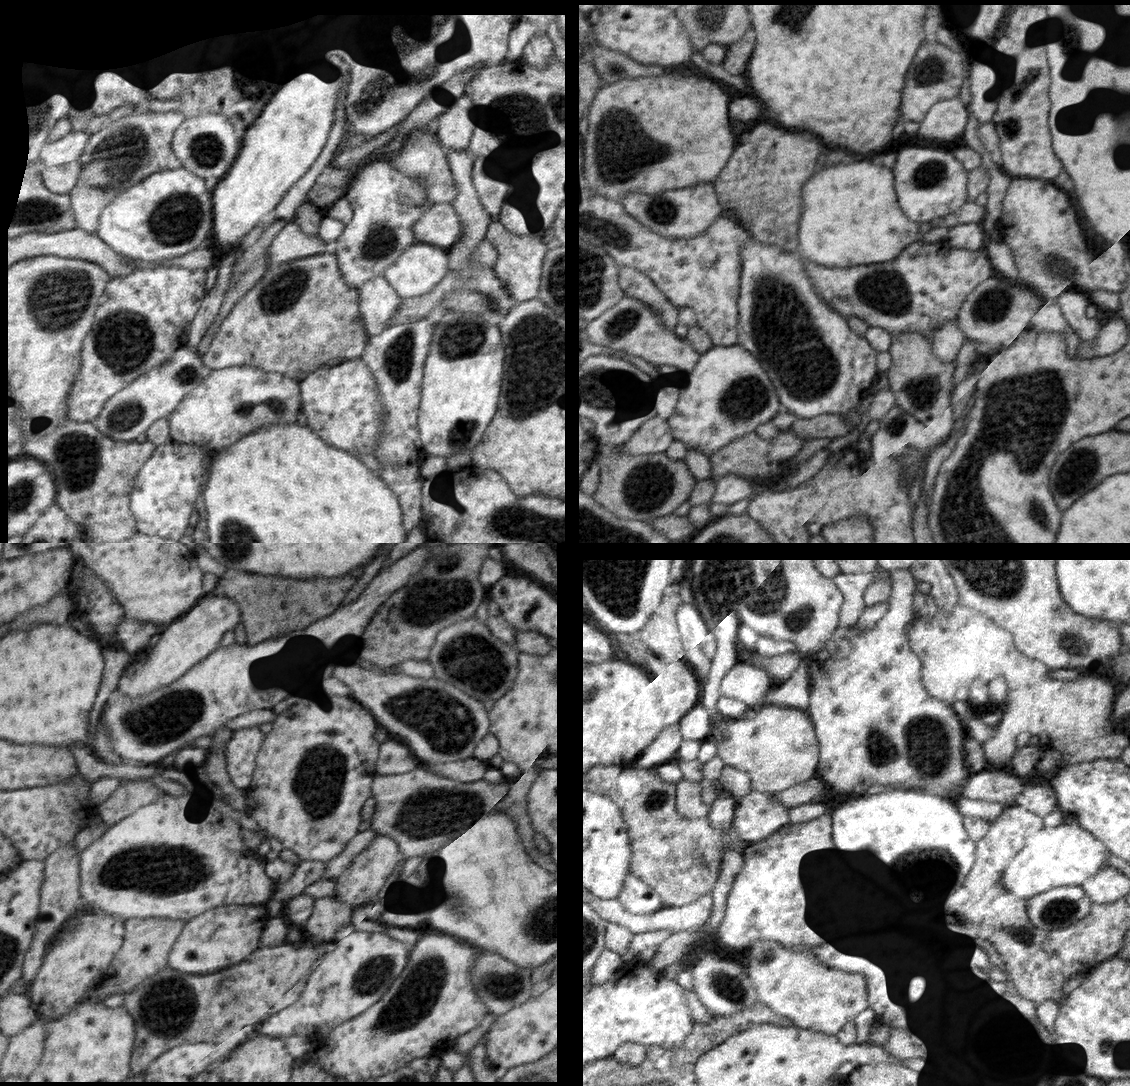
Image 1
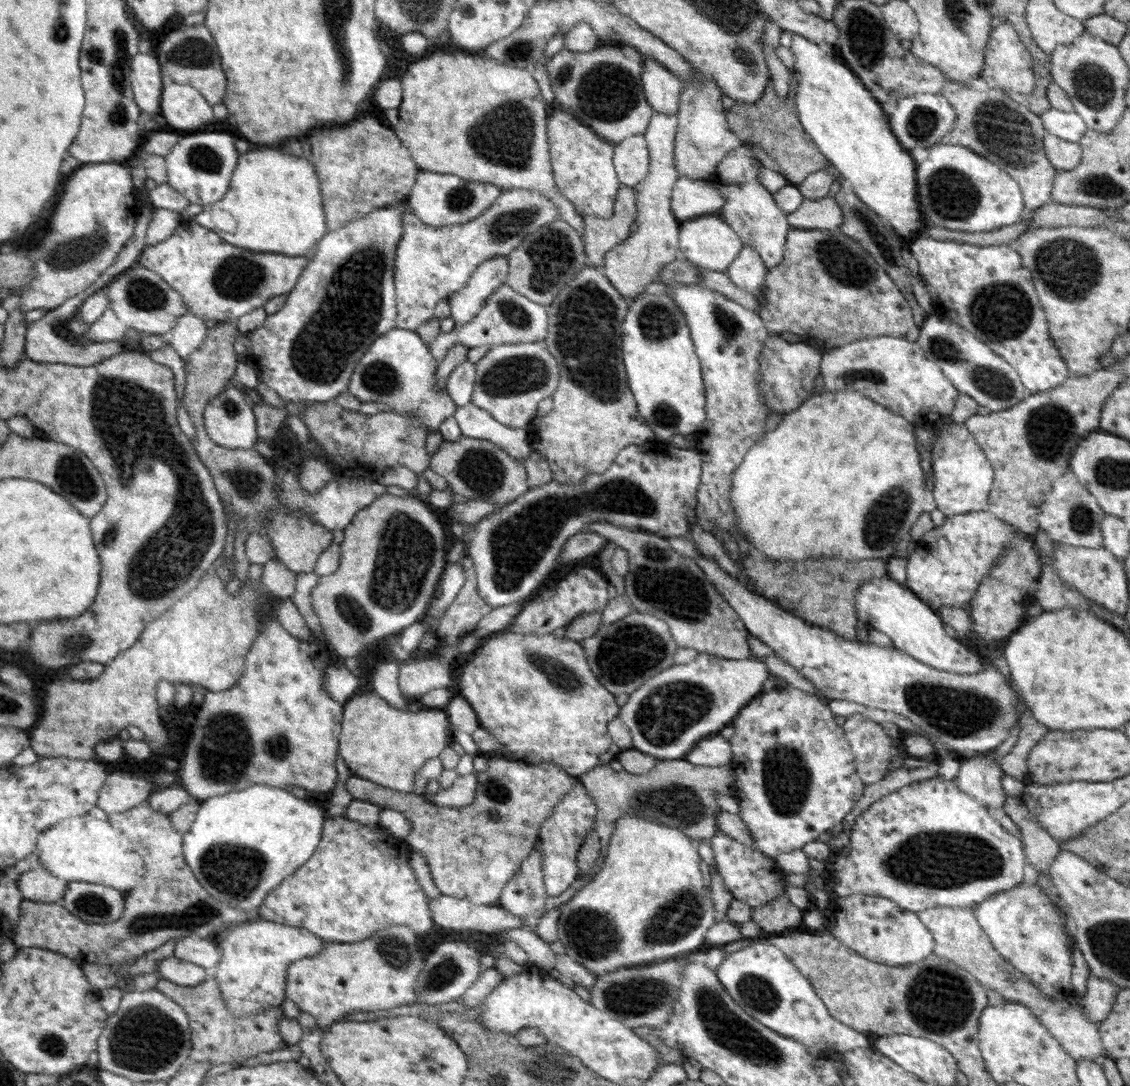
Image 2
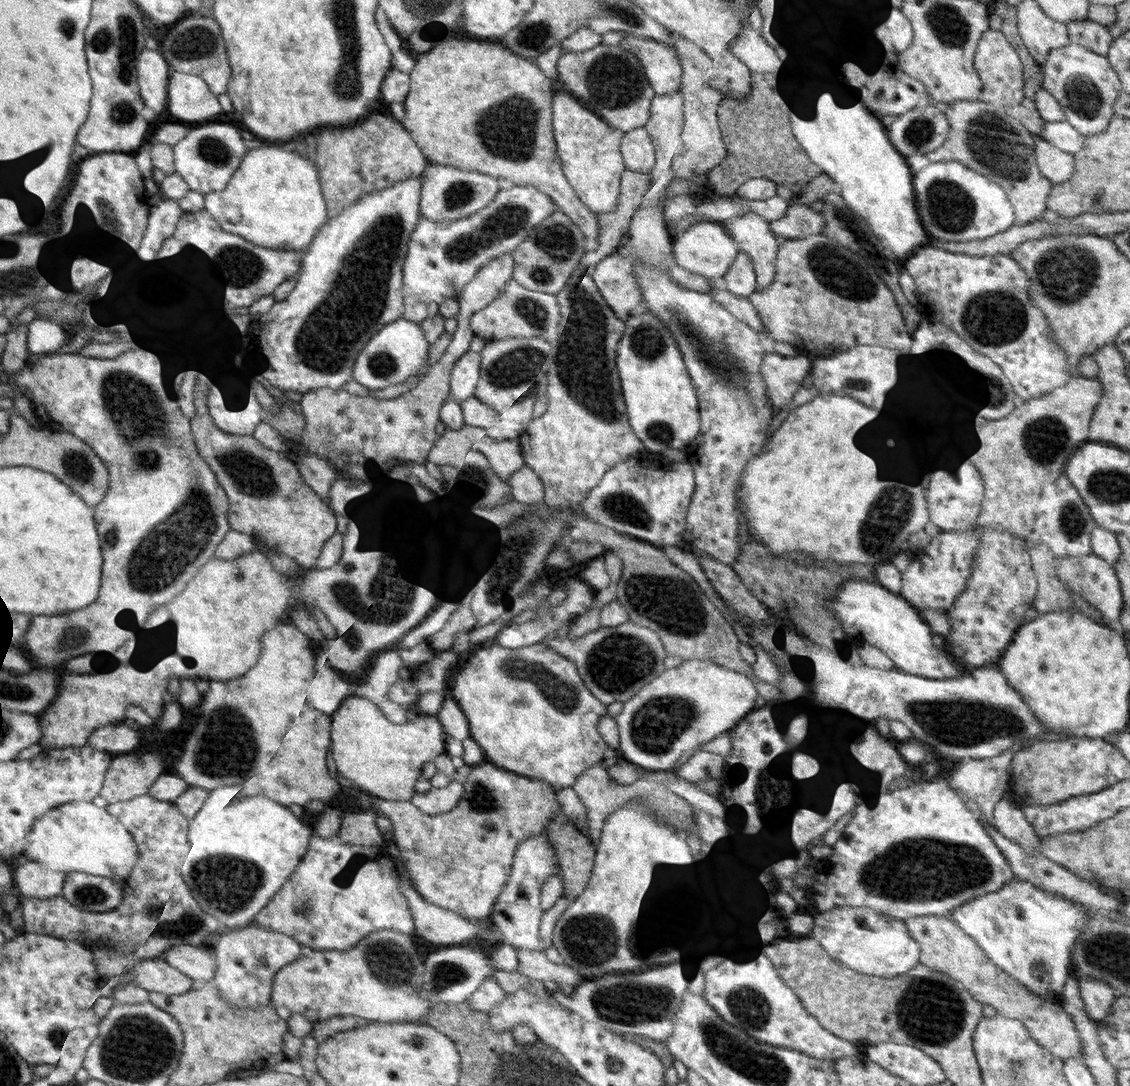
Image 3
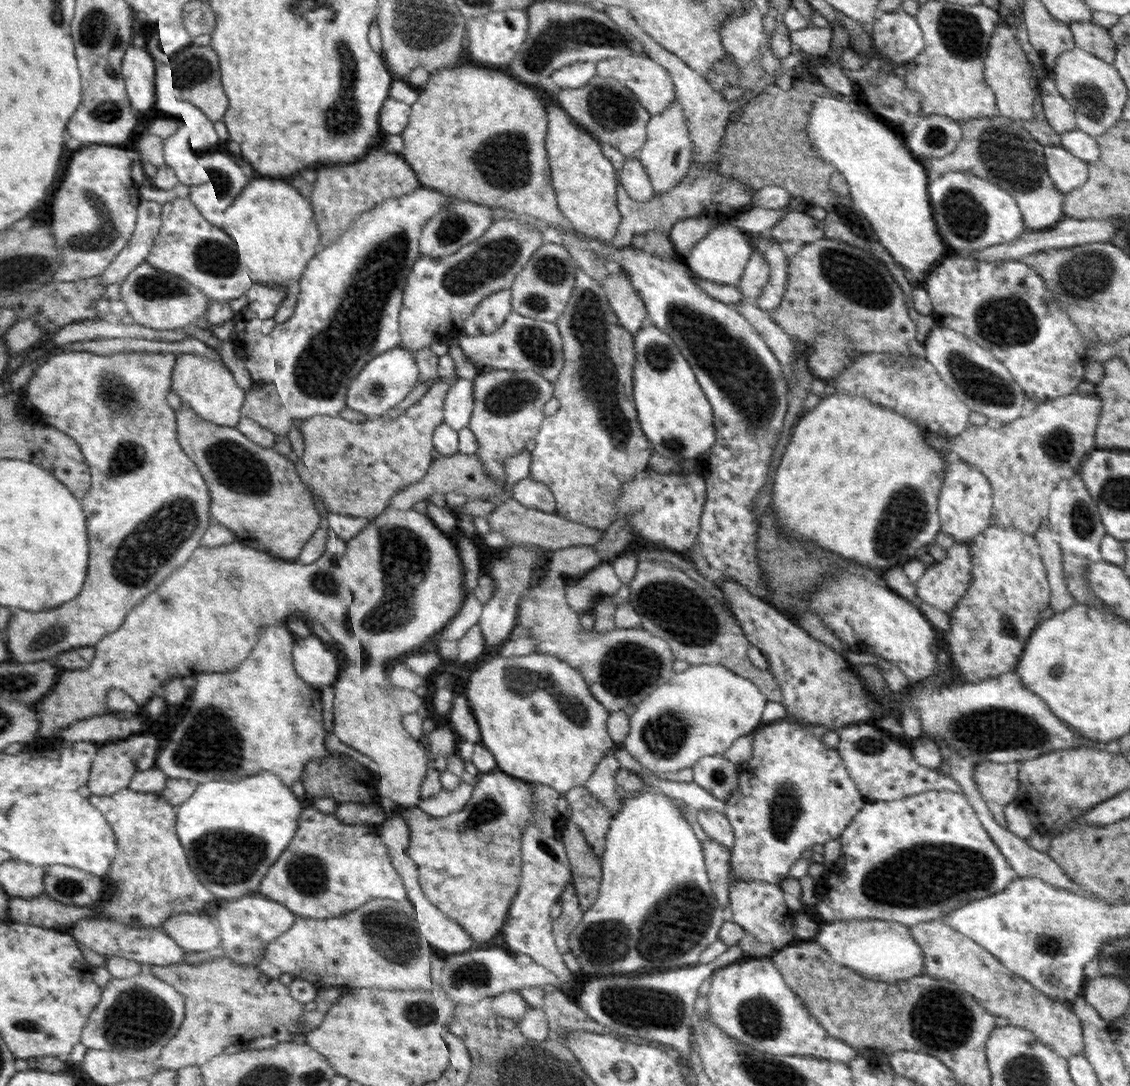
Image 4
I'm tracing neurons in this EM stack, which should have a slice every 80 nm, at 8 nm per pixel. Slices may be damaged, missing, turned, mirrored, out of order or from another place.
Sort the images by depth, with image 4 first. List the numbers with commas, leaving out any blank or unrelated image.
4, 3, 2, 1

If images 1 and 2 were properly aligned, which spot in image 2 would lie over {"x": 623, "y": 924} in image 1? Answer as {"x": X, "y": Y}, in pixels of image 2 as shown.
{"x": 536, "y": 919}

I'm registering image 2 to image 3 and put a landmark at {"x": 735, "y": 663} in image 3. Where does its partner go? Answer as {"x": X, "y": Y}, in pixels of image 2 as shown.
{"x": 742, "y": 653}

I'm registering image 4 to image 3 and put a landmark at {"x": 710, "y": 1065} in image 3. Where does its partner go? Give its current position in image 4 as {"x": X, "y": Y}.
{"x": 722, "y": 1072}

